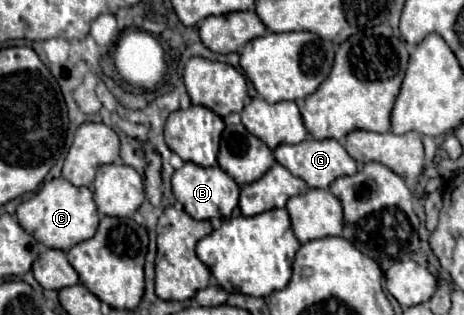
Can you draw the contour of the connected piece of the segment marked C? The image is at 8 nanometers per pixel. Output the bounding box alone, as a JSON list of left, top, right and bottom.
[17,178,99,252]

